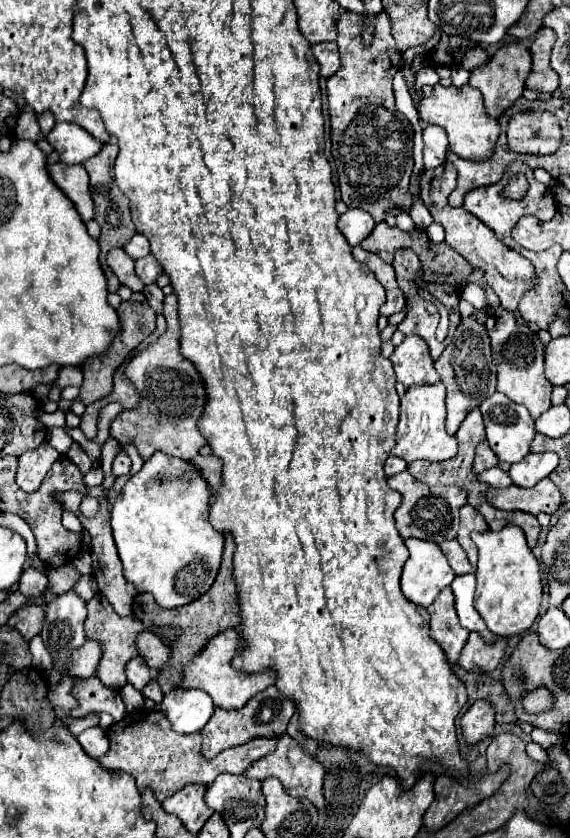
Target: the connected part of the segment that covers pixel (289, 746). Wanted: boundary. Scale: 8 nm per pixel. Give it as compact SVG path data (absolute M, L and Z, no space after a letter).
M280 735L278 737L278 745L272 753L264 755L262 759L258 759L256 763L252 763L244 775L248 779L258 779L264 781L268 777L276 777L280 779L280 783L284 785L284 791L288 791L288 795L292 797L306 797L310 803L314 803L314 807L324 807L324 795L320 795L320 785L324 783L324 769L320 767L320 763L316 763L310 755L306 755L292 739L290 735Z

